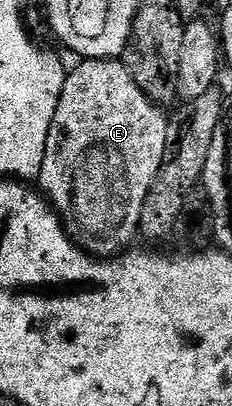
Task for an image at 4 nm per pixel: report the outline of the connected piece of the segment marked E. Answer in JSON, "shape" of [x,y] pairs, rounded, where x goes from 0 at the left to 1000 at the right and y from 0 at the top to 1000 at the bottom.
{"shape":[[[362,145],[293,175],[159,453],[259,534],[375,581],[349,591],[362,621],[414,635],[491,635],[552,618],[582,581],[591,591],[603,579],[608,507],[625,507],[625,488],[728,382],[720,286],[703,276],[716,273],[582,207],[573,180],[526,145]]]}

